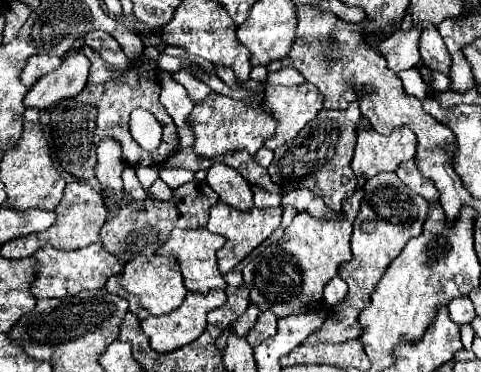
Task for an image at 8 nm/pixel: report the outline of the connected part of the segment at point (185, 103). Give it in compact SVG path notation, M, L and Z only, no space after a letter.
M161 71L161 105L167 109L169 117L177 125L181 149L193 145L193 131L189 127L189 115L193 111L193 101L189 99L183 85L175 83L171 73Z

